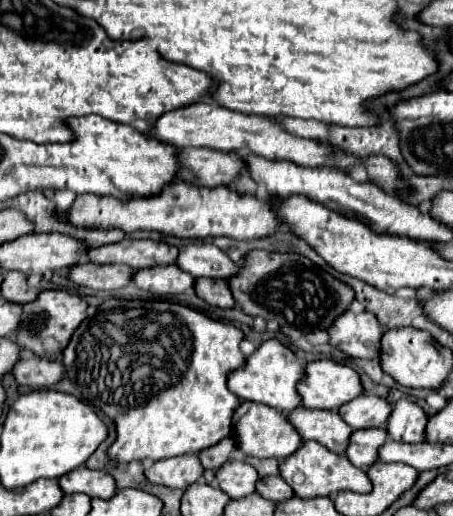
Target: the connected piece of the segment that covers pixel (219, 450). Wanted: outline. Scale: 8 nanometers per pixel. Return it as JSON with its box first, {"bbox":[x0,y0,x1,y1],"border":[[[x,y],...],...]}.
{"bbox":[199,437,237,471],"border":[[[227,437],[223,439],[221,443],[213,445],[209,451],[201,451],[199,459],[201,459],[201,465],[205,469],[211,469],[211,471],[217,471],[221,465],[225,465],[229,461],[229,455],[231,451],[237,447],[235,439],[233,437]]]}

